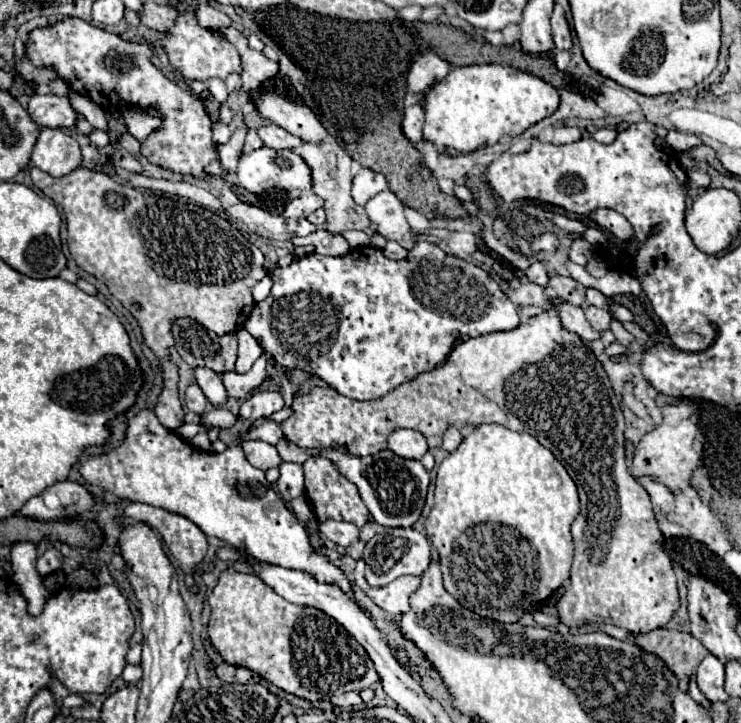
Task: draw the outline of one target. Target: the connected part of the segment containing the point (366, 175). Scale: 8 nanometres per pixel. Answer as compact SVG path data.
M362 168L362 172L352 182L352 198L356 204L366 206L368 198L374 198L376 194L380 194L380 190L386 190L386 188L388 188L388 184L382 174Z

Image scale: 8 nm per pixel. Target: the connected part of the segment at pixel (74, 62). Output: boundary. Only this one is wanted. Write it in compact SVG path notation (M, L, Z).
M66 18L54 26L32 30L26 54L34 66L54 66L58 76L64 78L70 88L88 96L96 104L102 104L106 94L118 94L126 104L160 108L162 130L152 132L142 142L142 156L148 158L148 162L172 172L200 176L204 174L204 166L214 160L216 146L212 142L212 120L206 114L202 100L168 80L162 70L150 62L150 46L126 42L86 20Z

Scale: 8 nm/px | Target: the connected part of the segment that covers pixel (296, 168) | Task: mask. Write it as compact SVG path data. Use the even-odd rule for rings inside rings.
M262 146L240 158L236 176L238 176L238 186L246 188L252 194L262 194L270 188L280 188L288 192L290 190L310 192L312 190L312 170L308 170L308 164L292 150L274 150L274 148Z

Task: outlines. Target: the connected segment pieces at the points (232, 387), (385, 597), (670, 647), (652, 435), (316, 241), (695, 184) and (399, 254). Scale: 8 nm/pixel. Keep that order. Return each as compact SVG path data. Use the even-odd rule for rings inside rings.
M264 352L264 356L260 356L252 370L248 374L236 374L236 372L224 372L222 374L222 380L224 380L224 386L228 390L228 394L236 400L246 400L248 396L252 396L254 390L258 390L266 376L268 376L268 370L270 370L270 356Z
M360 559L356 562L354 568L354 584L362 588L362 592L372 598L382 610L398 616L398 612L406 612L408 610L408 594L412 594L418 588L418 578L416 576L400 576L394 582L390 582L384 588L370 588L364 580L364 571L366 563Z
M666 628L636 634L636 644L646 652L654 652L668 664L668 668L678 676L682 690L688 688L686 682L694 676L698 662L708 656L708 650L692 634L670 632Z
M684 418L678 424L666 424L662 422L660 426L656 426L652 432L648 432L638 448L636 448L636 456L632 460L632 474L634 476L642 476L642 474L652 474L656 476L662 484L666 484L672 492L678 488L684 488L690 482L690 474L692 470L701 464L701 456L696 454L692 444L696 438L698 426Z
M320 228L314 234L305 237L294 237L291 242L296 244L296 247L312 245L316 246L316 252L322 256L346 256L350 252L350 244L340 236L340 234L328 234L328 230ZM302 238L302 240L296 240Z
M692 170L688 172L688 182L686 182L688 188L708 188L710 186L710 178L708 174L704 172L698 172L698 170Z
M386 242L386 246L382 248L382 252L392 258L392 260L404 260L408 256L408 250L402 248L398 242Z

